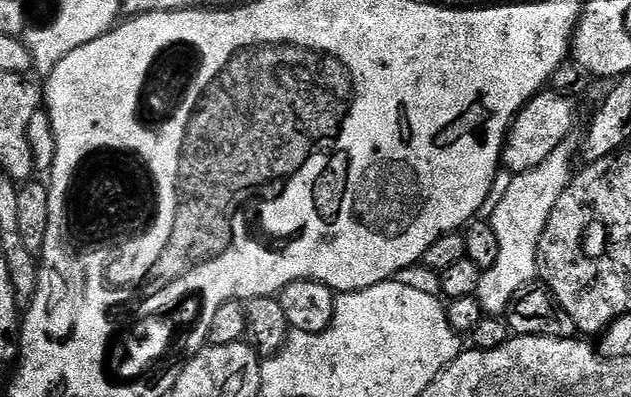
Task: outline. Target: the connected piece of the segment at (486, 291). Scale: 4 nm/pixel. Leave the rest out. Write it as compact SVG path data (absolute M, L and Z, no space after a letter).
M568 140L555 149L553 156L545 160L545 164L537 164L524 174L514 175L510 179L511 183L503 190L503 195L499 198L499 203L495 206L495 211L489 215L489 221L493 232L497 232L497 261L494 262L493 268L482 271L479 275L479 288L477 297L483 306L483 313L487 316L506 315L510 305L515 301L516 294L523 293L532 285L531 281L536 281L539 272L539 241L545 232L545 224L549 224L549 216L553 212L553 204L561 200L561 192L570 184L573 177L571 170L571 161L577 158L577 146L574 141Z

